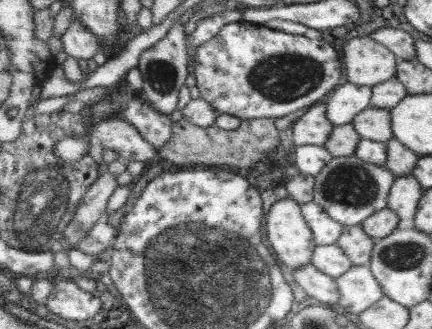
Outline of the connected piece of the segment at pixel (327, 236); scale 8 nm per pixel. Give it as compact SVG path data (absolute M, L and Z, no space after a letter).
M313 201L302 204L301 213L312 230L316 246L337 244L337 239L343 233L344 225L335 219L330 219L323 208Z

